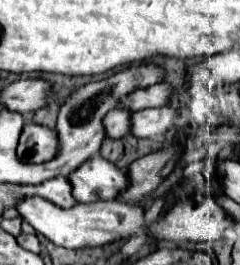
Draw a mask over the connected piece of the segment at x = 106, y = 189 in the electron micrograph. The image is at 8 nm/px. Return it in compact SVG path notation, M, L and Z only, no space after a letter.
M93 155L89 161L81 163L67 179L71 183L73 197L79 203L111 201L127 187L125 171L117 169L101 155Z

